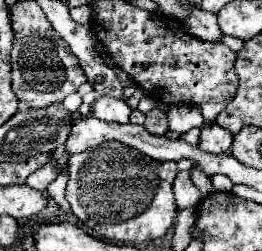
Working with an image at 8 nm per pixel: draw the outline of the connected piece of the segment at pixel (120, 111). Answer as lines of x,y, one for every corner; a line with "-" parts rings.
98,97
92,105
92,115
102,121
114,121
114,123
130,123
132,109
118,99
112,97

